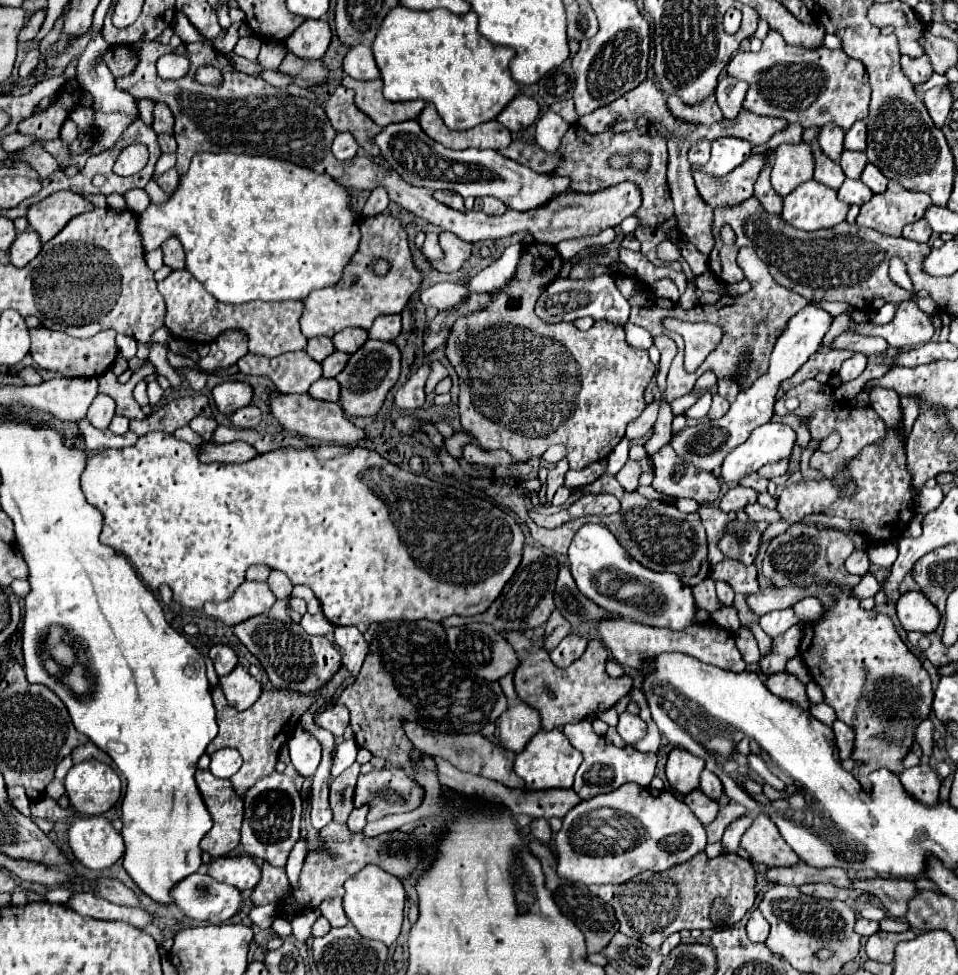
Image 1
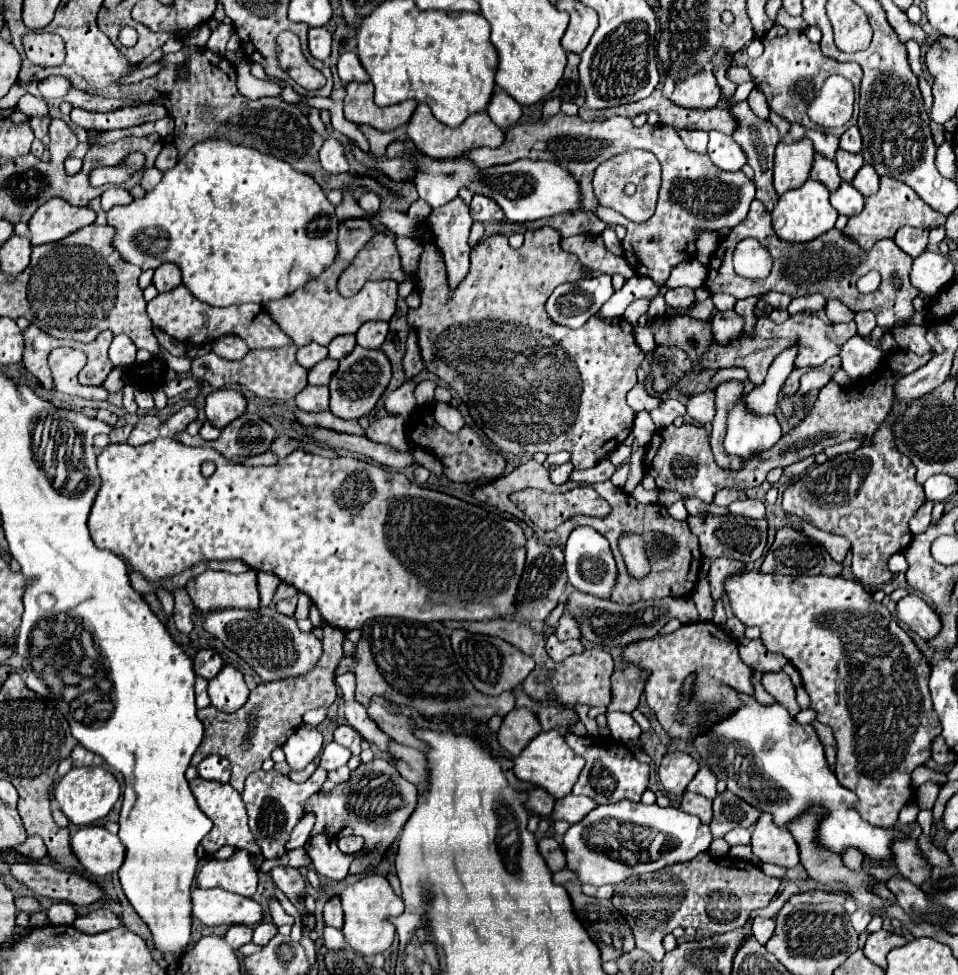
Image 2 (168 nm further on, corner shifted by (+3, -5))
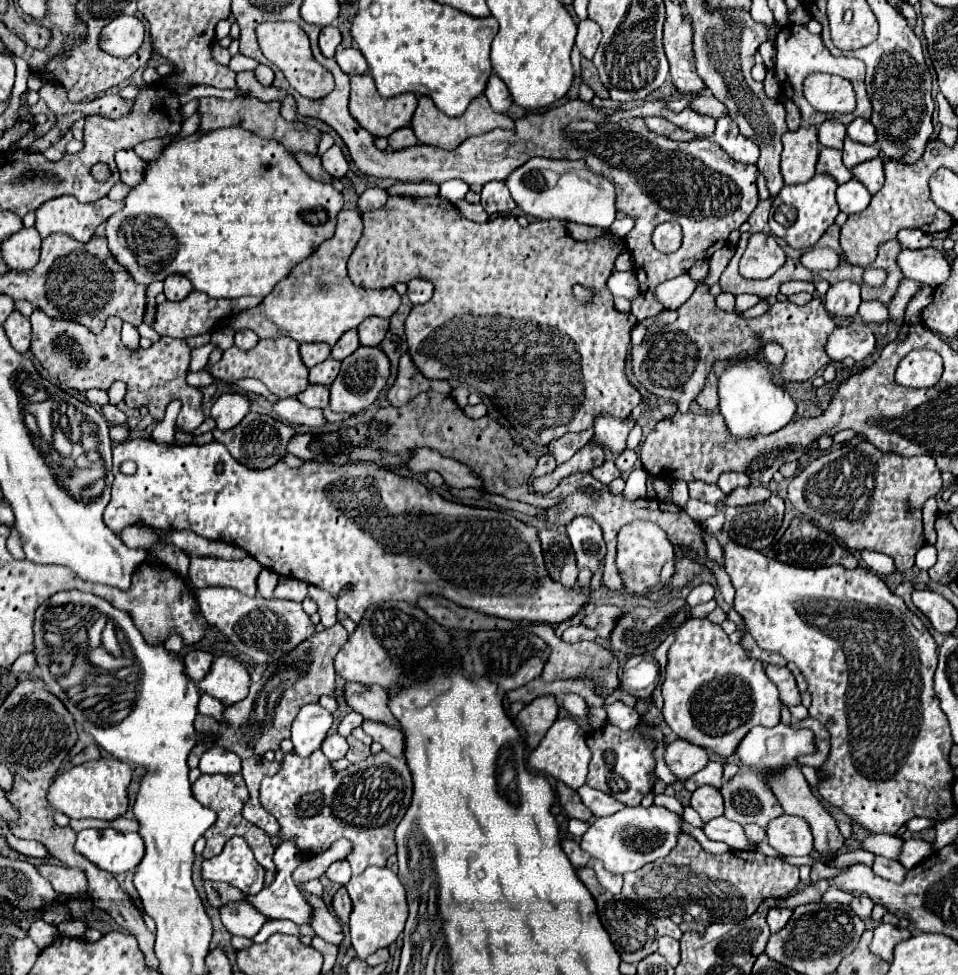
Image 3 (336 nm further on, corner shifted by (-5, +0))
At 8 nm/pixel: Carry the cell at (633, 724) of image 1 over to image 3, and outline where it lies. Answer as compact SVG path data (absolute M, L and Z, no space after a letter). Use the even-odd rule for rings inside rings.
M616 701L610 707L606 707L606 713L608 713L608 721L620 727L622 731L628 731L640 723L640 715L636 713L636 709L624 705L622 701Z

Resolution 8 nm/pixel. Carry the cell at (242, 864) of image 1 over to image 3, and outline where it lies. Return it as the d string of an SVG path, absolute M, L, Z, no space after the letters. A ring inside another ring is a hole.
M232 837L224 851L202 863L202 877L212 881L228 881L246 895L256 895L264 887L264 867L256 863L252 849L244 837Z

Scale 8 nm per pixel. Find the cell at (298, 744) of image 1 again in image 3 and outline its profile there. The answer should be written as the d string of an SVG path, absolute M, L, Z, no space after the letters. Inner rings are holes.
M318 703L304 705L292 723L292 743L294 753L300 757L312 755L316 749L320 749L322 741L328 735L328 729L332 725L332 715L322 709Z

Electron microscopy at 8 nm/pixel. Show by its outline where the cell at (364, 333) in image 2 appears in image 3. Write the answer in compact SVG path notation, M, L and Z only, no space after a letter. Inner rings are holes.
M368 317L366 321L362 321L358 327L360 345L380 345L388 331L388 323L390 321L382 317Z

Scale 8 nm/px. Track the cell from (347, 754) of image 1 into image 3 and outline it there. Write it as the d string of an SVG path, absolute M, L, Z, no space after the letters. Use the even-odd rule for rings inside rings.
M338 733L328 735L322 743L322 753L328 757L328 761L338 761L348 753L348 741Z

